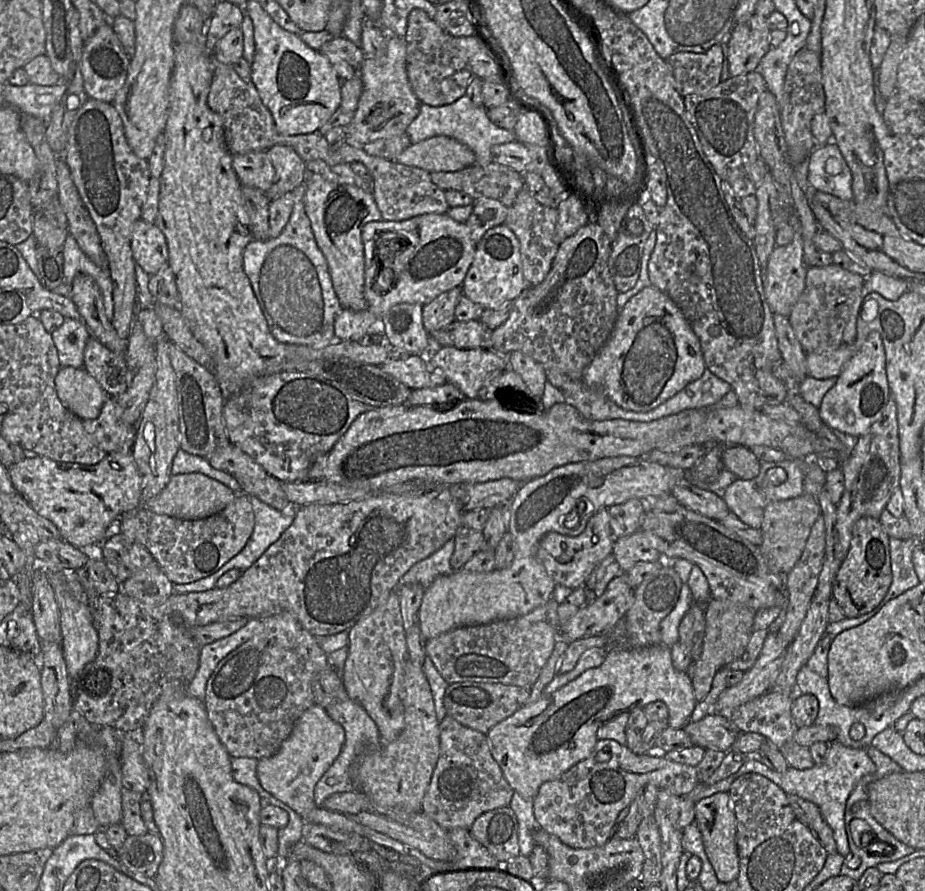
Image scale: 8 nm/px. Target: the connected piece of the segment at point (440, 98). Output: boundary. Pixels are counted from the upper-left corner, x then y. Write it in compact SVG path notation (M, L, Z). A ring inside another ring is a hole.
M413 9L408 16L403 37L406 44L406 69L411 88L421 103L431 106L448 105L466 94L474 76L466 60L453 45L453 36L421 9Z

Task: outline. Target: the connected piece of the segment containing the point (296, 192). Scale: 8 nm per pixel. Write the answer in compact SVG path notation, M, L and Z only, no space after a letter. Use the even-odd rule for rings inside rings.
M304 182L291 192L293 209L279 236L263 241L252 240L245 247L243 268L273 337L280 343L320 349L335 341L334 323L343 308L334 291L327 261L316 243L311 222L305 213L303 204L305 191L306 183Z

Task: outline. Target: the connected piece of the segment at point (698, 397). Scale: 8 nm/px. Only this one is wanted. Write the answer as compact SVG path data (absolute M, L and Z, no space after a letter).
M706 367L703 375L689 383L674 396L647 412L626 410L615 403L610 404L610 419L626 419L647 422L669 415L677 414L687 409L704 408L717 403L732 386L718 378Z

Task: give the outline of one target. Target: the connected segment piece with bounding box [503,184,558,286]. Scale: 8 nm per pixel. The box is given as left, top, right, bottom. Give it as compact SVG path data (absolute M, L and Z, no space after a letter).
M525 184L514 203L507 209L507 215L503 224L519 240L523 275L529 286L535 286L541 283L551 269L558 249L558 245L554 242L557 216L557 208L540 204L531 196Z

